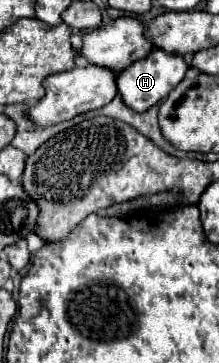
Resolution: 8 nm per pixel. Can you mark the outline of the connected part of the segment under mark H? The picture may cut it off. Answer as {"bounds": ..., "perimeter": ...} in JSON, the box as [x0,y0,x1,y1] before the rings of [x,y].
{"bounds":[116,50,188,112],"perimeter":[[[152,50],[146,58],[134,62],[132,66],[128,66],[128,70],[118,74],[116,78],[118,94],[122,96],[124,104],[134,112],[146,112],[148,108],[164,100],[182,82],[186,70],[188,70],[188,62],[184,58],[172,58],[170,54],[164,54],[164,50]]]}

